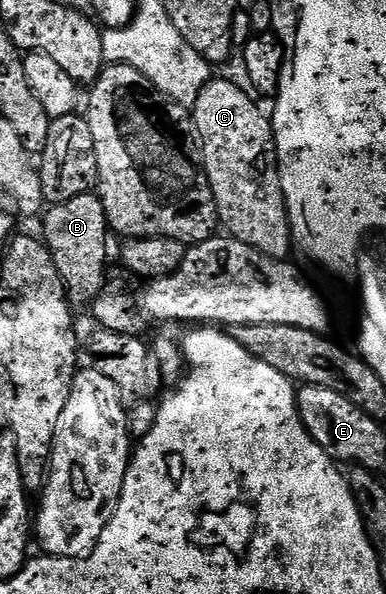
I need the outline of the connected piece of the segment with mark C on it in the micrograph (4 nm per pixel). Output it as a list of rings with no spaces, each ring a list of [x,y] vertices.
[[[219,76],[212,77],[201,88],[193,107],[193,130],[199,133],[199,146],[203,149],[201,169],[207,175],[207,182],[215,197],[219,222],[227,225],[226,233],[271,258],[286,259],[289,255],[287,253],[293,250],[293,239],[289,229],[287,206],[283,203],[283,190],[279,186],[275,135],[271,132],[270,117],[259,111],[258,104],[254,102],[256,99],[244,90],[237,83],[226,82]]]

